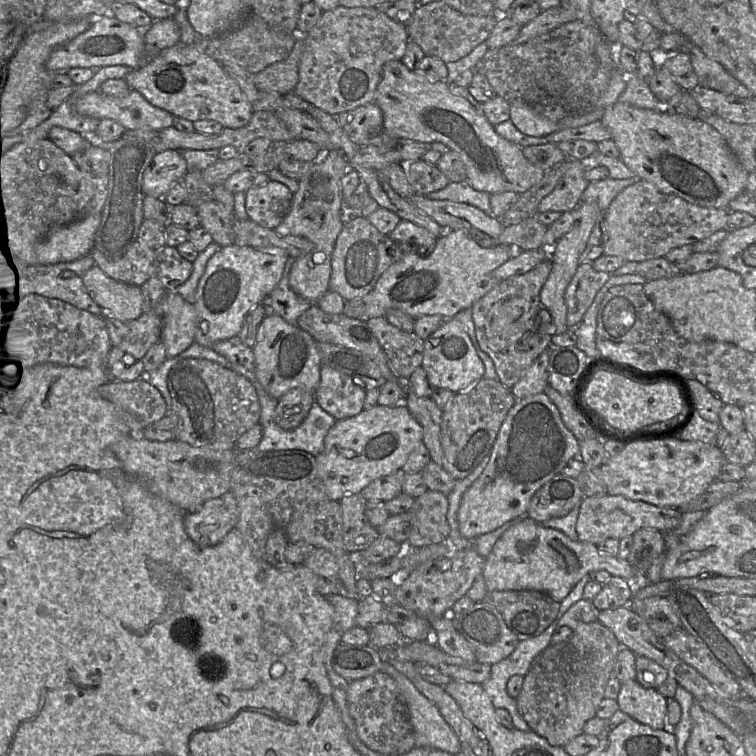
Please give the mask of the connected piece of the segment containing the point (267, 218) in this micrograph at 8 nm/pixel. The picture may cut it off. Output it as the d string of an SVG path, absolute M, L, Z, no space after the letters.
M271 180L265 185L248 189L244 194L248 219L272 230L283 221L293 199L288 187Z

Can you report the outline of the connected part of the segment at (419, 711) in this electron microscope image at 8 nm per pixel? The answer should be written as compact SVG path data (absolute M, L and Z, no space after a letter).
M388 661L380 670L390 675L403 694L410 714L417 747L431 747L451 754L461 751L459 738L441 715L439 709L426 698L404 674Z

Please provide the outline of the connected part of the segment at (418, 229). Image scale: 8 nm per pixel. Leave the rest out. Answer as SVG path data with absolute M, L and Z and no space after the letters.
M401 220L388 237L403 254L417 253L421 256L427 256L433 251L438 238L427 229L407 220Z

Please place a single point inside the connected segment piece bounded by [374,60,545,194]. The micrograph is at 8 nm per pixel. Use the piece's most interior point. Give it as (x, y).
(415, 107)

